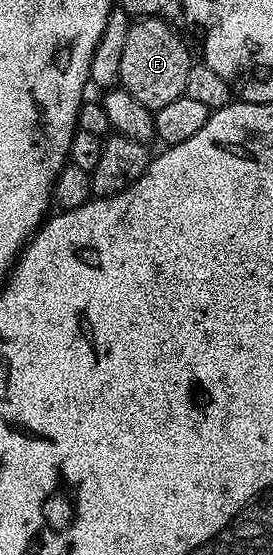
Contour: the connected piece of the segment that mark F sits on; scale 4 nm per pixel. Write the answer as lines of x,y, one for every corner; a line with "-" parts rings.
143,17
130,24
127,44
123,46
123,63
119,63
119,85
135,95
143,107
156,111
167,107
171,99
179,99
184,94
191,58
184,39
177,32
174,26
157,17

